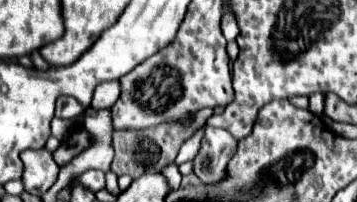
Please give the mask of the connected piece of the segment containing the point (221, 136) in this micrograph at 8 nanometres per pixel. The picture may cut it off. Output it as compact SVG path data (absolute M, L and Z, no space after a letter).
M204 125L200 151L194 157L194 175L204 185L222 183L228 177L228 161L236 153L236 139L220 127Z

